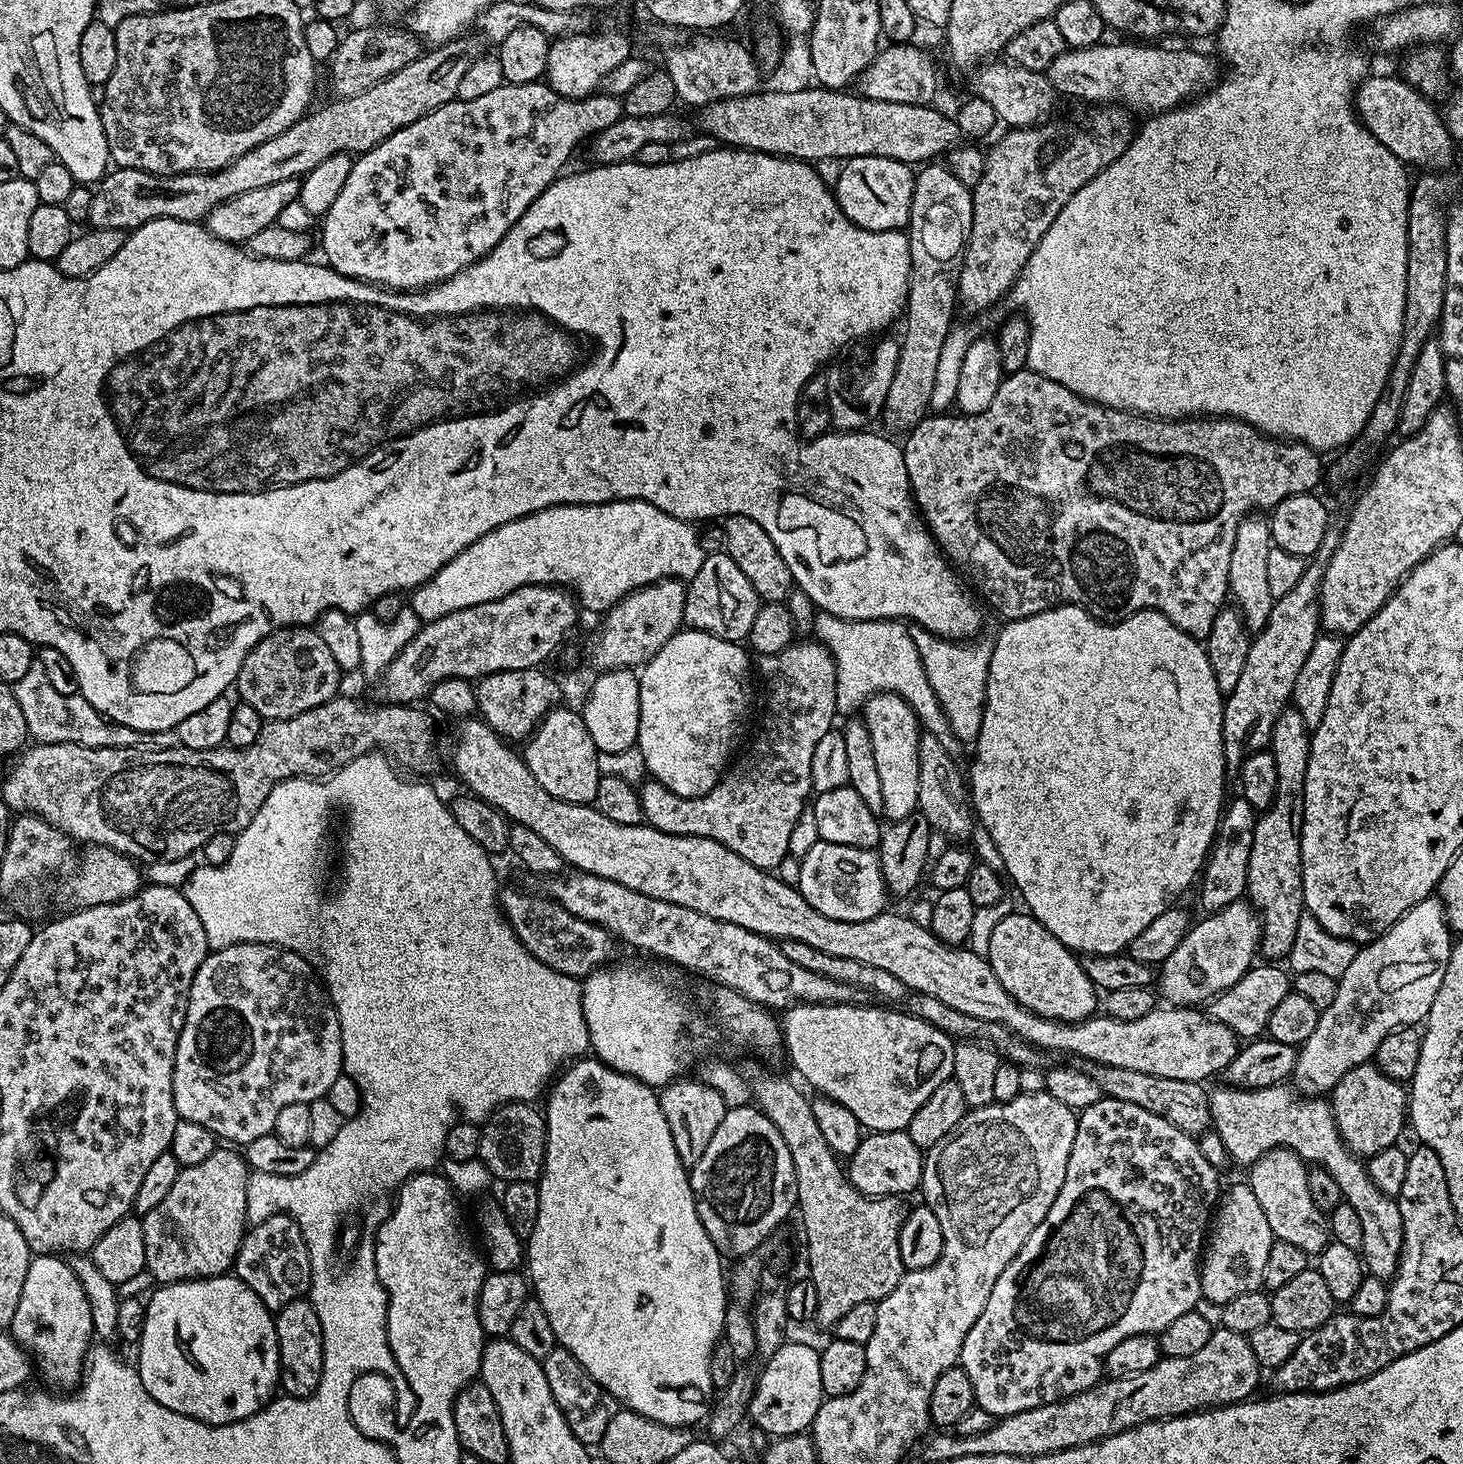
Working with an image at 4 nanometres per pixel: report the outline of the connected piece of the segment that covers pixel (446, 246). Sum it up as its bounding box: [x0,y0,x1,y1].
[320,82,624,292]

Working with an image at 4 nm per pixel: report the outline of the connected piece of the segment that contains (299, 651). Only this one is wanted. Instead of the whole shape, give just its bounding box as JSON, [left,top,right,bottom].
[234,627,342,721]

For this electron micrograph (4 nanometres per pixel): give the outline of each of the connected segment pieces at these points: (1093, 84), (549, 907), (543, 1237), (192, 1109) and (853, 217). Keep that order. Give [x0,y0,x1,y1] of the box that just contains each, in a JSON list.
[[1046,42,1221,114],[498,888,618,978],[526,1058,726,1428],[172,944,344,1146],[834,156,916,232]]

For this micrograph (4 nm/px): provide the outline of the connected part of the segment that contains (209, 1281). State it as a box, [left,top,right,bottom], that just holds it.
[138,1274,280,1424]

